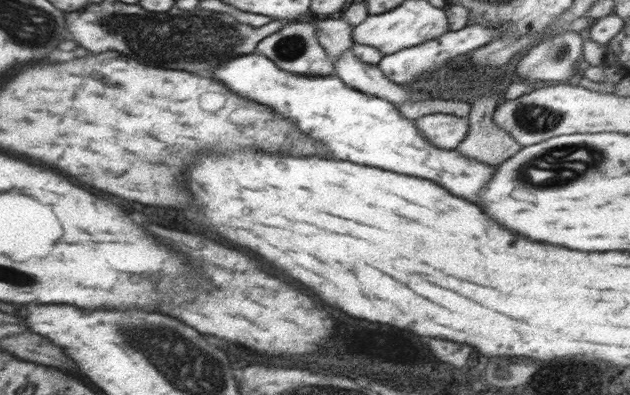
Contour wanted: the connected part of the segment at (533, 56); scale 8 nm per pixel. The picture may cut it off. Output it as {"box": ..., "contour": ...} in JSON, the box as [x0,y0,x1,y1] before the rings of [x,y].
{"box":[516,31,583,83],"contour":[[[566,31],[545,39],[519,59],[516,75],[520,81],[566,83],[579,73],[574,64],[583,54],[580,32]]]}

